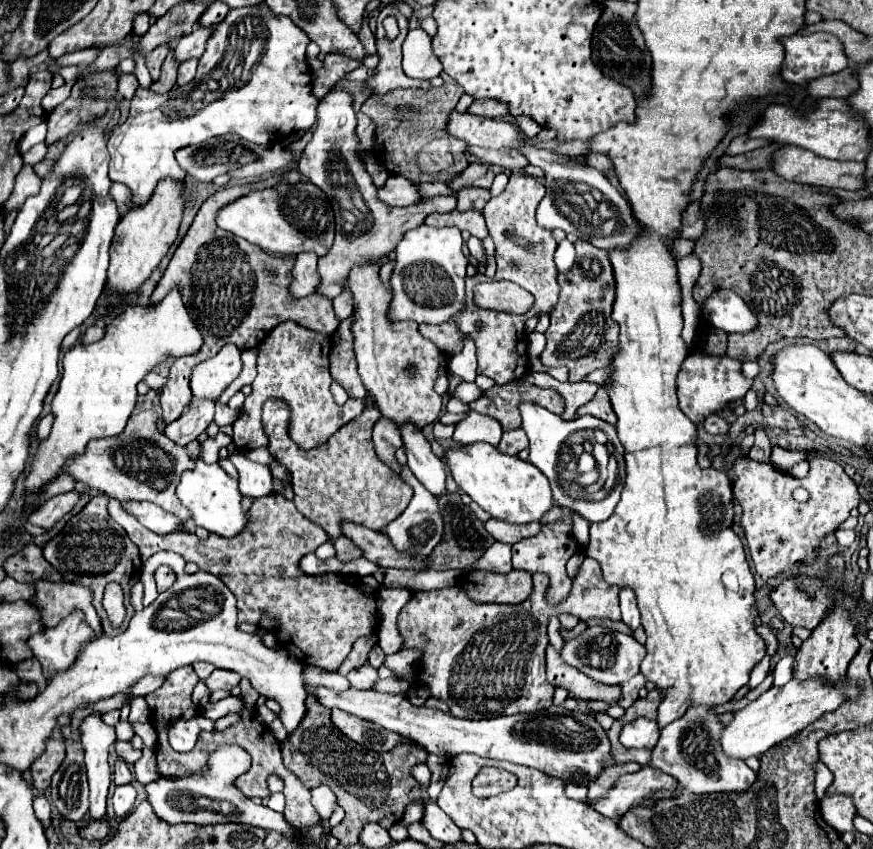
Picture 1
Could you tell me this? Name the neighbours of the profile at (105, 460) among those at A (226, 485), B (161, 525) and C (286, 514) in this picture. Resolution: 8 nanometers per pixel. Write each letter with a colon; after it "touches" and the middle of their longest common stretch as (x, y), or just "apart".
A: touches (180, 479)
B: touches (158, 506)
C: touches (116, 500)

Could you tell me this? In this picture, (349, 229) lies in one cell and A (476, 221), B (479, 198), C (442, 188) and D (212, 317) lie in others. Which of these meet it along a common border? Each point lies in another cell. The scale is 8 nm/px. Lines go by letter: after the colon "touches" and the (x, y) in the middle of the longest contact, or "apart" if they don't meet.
A: touches (438, 212)
B: touches (456, 201)
C: touches (440, 195)
D: touches (325, 295)

